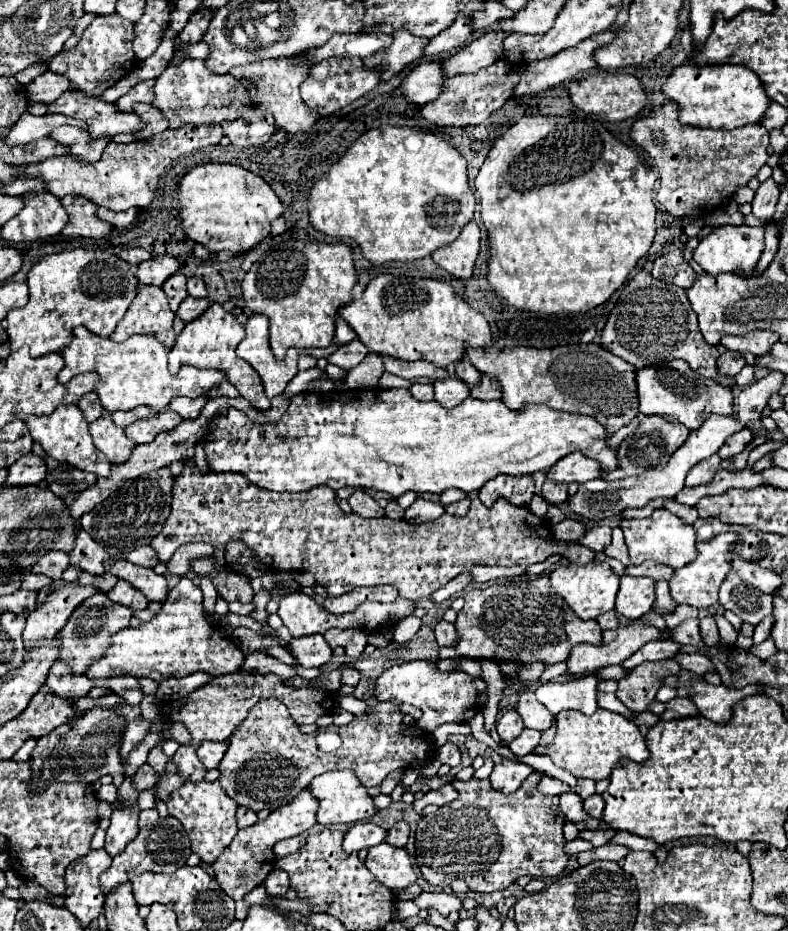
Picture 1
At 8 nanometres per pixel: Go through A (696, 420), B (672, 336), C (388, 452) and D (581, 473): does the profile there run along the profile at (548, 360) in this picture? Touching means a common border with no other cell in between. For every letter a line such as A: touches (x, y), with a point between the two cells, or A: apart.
A: touches (636, 391)
B: touches (620, 357)
C: touches (559, 410)
D: apart

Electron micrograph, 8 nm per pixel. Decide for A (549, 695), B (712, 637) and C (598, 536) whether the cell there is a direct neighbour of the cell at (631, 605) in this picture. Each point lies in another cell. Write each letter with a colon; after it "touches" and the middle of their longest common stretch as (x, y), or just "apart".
A: apart
B: apart
C: apart

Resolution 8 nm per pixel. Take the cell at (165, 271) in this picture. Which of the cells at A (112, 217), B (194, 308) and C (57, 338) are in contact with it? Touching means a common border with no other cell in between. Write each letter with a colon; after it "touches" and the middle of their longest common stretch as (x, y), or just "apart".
A: apart
B: apart
C: touches (136, 275)

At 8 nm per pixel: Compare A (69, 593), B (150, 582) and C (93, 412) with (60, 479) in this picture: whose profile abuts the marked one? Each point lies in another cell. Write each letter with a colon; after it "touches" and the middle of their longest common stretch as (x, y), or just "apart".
A: apart
B: apart
C: apart

